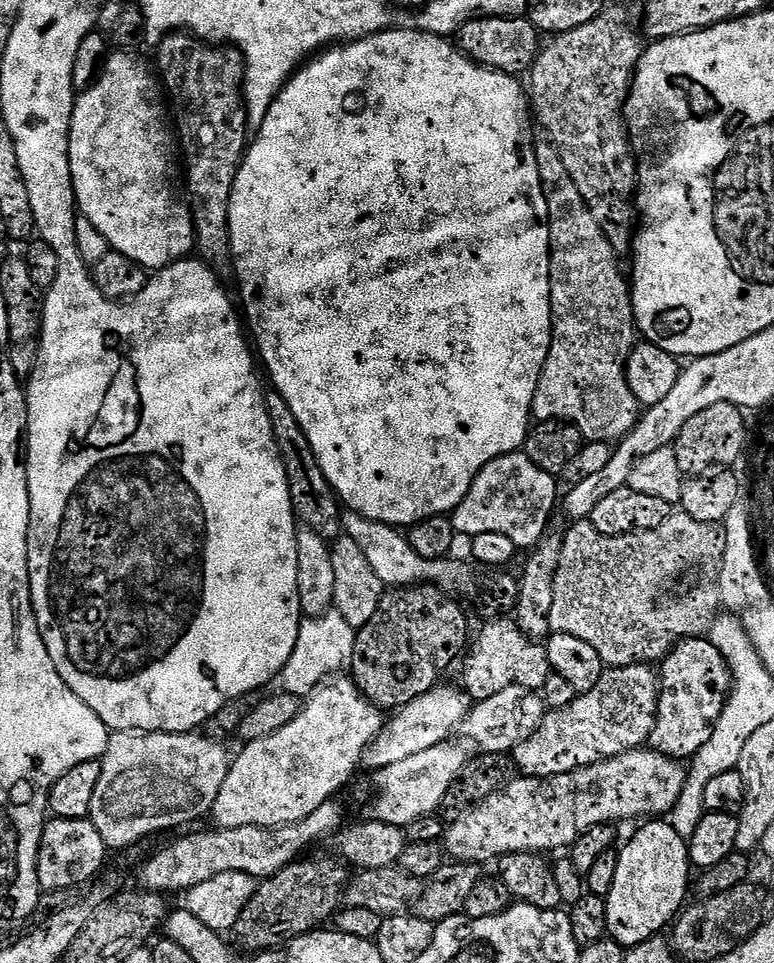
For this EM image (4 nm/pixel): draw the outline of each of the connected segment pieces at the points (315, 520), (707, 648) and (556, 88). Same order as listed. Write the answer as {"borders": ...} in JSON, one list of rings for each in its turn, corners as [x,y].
{"borders":[[[[275,390],[264,392],[264,409],[266,414],[270,414],[270,426],[274,430],[276,445],[286,470],[286,478],[290,486],[290,502],[293,512],[296,513],[297,521],[303,527],[305,524],[312,531],[309,533],[313,537],[329,542],[335,541],[342,532],[340,527],[342,508],[310,450],[310,442],[302,426],[298,426],[298,418],[290,414],[290,406],[286,406],[284,399]]],[[[701,638],[681,640],[664,657],[658,668],[658,676],[662,687],[650,744],[663,756],[684,762],[696,756],[698,750],[710,742],[712,725],[722,714],[732,693],[732,672],[711,639]]],[[[611,8],[601,12],[594,22],[578,26],[578,30],[559,33],[553,39],[556,41],[549,48],[547,45],[536,57],[530,69],[532,81],[526,84],[526,92],[530,97],[531,115],[533,112],[537,122],[544,127],[545,134],[549,136],[545,137],[555,148],[562,166],[566,166],[566,174],[570,174],[574,186],[578,186],[578,194],[582,194],[594,222],[598,222],[613,250],[624,254],[629,251],[634,239],[632,203],[638,187],[638,160],[628,134],[628,124],[624,121],[624,103],[628,101],[632,78],[636,75],[646,44],[638,28],[636,33],[631,14],[624,8]]]]}

